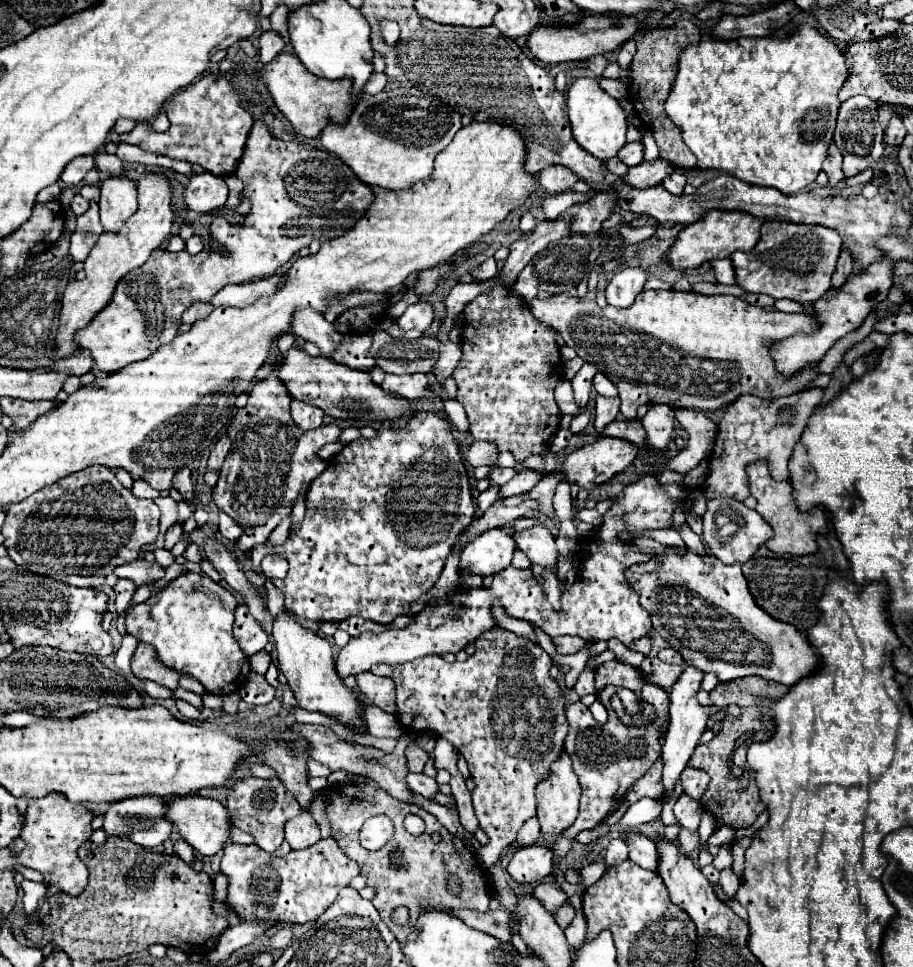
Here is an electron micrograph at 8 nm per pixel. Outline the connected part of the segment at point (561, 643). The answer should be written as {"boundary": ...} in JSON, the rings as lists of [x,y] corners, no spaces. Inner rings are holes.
{"boundary":[[[563,635],[563,637],[555,637],[555,649],[561,655],[569,655],[569,653],[577,653],[579,649],[585,647],[585,641],[581,637],[571,637],[571,635]]]}

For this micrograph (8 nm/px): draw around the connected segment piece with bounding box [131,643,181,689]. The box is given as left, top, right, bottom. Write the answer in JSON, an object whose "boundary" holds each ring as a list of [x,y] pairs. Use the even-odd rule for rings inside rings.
{"boundary":[[[147,643],[137,645],[133,661],[131,661],[131,671],[139,679],[155,681],[155,683],[165,685],[169,689],[179,687],[179,677],[181,675],[177,671],[165,667],[163,663],[159,663],[157,657],[155,657],[155,649],[151,645],[147,645]]]}

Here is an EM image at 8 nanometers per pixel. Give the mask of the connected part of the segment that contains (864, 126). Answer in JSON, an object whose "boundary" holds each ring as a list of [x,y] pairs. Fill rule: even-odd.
{"boundary":[[[855,95],[847,99],[845,103],[841,103],[839,117],[837,117],[837,129],[835,129],[835,143],[843,153],[845,177],[859,175],[863,169],[871,167],[871,163],[883,155],[883,127],[877,119],[877,107],[869,97]],[[865,157],[873,157],[873,159],[865,159]]]}

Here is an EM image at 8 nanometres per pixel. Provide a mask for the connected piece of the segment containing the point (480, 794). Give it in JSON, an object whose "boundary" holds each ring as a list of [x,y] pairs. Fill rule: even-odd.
{"boundary":[[[493,627],[489,631],[485,631],[479,639],[475,639],[475,653],[467,659],[467,661],[455,661],[455,663],[447,663],[445,659],[441,659],[439,655],[431,655],[431,657],[421,657],[419,661],[411,661],[407,665],[375,665],[373,667],[373,673],[375,675],[385,675],[385,677],[391,677],[397,685],[397,719],[413,733],[435,733],[437,737],[443,737],[447,739],[467,761],[469,765],[469,771],[471,771],[471,779],[475,783],[475,789],[471,793],[473,797],[473,807],[475,807],[475,815],[479,819],[479,827],[489,835],[489,843],[487,845],[481,845],[477,849],[477,859],[479,863],[489,869],[491,865],[495,865],[503,853],[505,847],[509,847],[515,837],[517,837],[517,831],[519,827],[537,815],[537,803],[535,803],[535,785],[549,773],[549,765],[551,761],[555,761],[555,757],[559,755],[559,751],[563,749],[563,741],[565,741],[565,735],[567,735],[567,721],[565,721],[565,701],[563,701],[563,693],[561,693],[561,687],[555,679],[551,679],[549,675],[549,669],[553,665],[553,659],[541,649],[541,645],[529,641],[527,637],[521,637],[521,635],[515,635],[507,629],[501,629],[501,627]]]}

